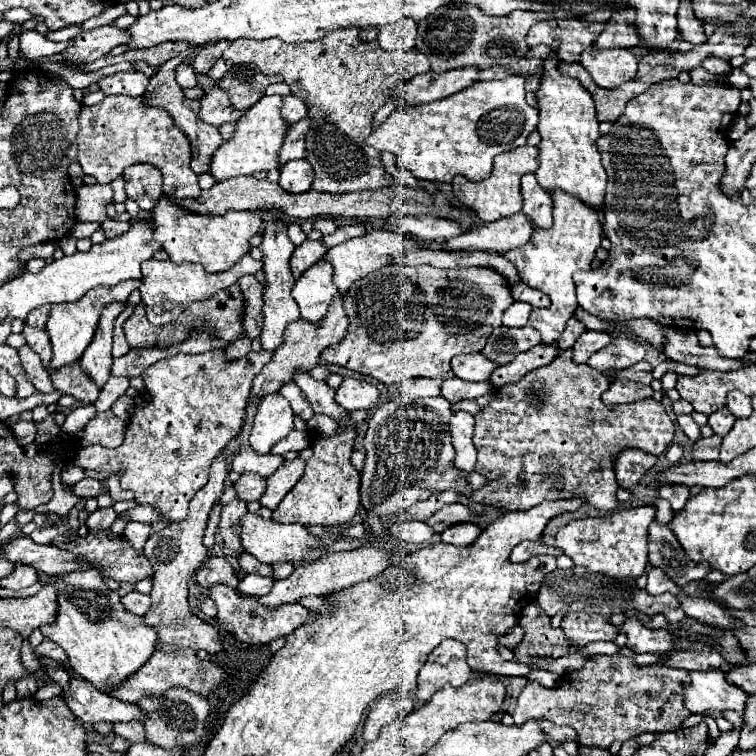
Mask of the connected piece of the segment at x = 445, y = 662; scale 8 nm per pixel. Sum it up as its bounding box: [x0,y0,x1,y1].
[417,640,473,702]

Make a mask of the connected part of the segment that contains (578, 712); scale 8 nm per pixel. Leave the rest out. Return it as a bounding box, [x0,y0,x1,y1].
[513,656,689,748]

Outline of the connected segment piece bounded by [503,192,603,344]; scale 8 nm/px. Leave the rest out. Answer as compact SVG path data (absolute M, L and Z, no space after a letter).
M555 192L553 194L553 226L543 230L535 228L531 234L531 244L523 244L519 248L503 252L517 268L519 278L541 290L551 298L549 308L533 308L529 316L529 324L537 328L541 334L541 344L553 344L565 330L567 320L573 316L577 310L577 300L575 300L575 284L573 284L573 272L577 270L591 270L591 262L595 260L595 250L601 244L603 238L603 228L597 212L581 200L575 200L573 196L565 196L565 192Z

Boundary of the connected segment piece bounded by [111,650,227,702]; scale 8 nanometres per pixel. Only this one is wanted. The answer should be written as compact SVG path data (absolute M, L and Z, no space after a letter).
M159 650L159 652L155 652L155 656L151 656L151 660L139 672L129 676L117 688L117 692L111 692L111 694L117 696L119 700L125 700L125 702L139 702L141 698L161 696L161 694L165 694L165 690L181 686L189 692L195 692L195 694L207 698L225 680L227 680L227 670L225 668L221 668L217 662L211 662L211 660L199 660L193 650L177 650L177 652L161 652Z

